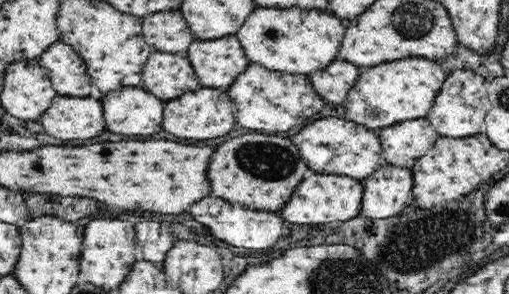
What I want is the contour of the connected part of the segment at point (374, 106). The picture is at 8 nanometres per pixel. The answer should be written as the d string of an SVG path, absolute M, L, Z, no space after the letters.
M410 56L398 60L381 61L372 68L358 72L356 82L344 98L345 119L363 124L374 131L393 124L426 116L447 76L437 59Z

